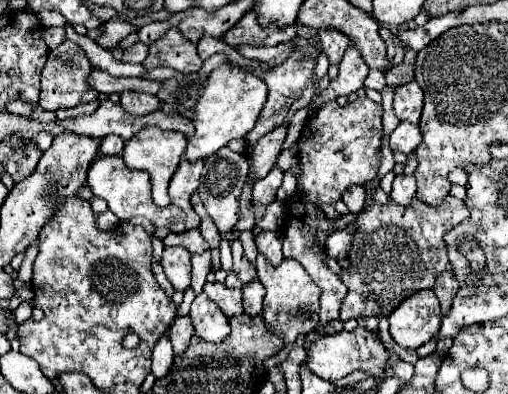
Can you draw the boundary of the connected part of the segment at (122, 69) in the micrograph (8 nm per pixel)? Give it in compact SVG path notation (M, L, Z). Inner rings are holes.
M66 24L66 38L76 42L86 52L86 56L90 58L90 64L94 68L102 68L108 74L114 74L114 76L142 76L146 72L146 68L142 64L126 64L126 62L114 60L110 50L104 50L102 46L98 46L88 36L80 36L70 24Z

